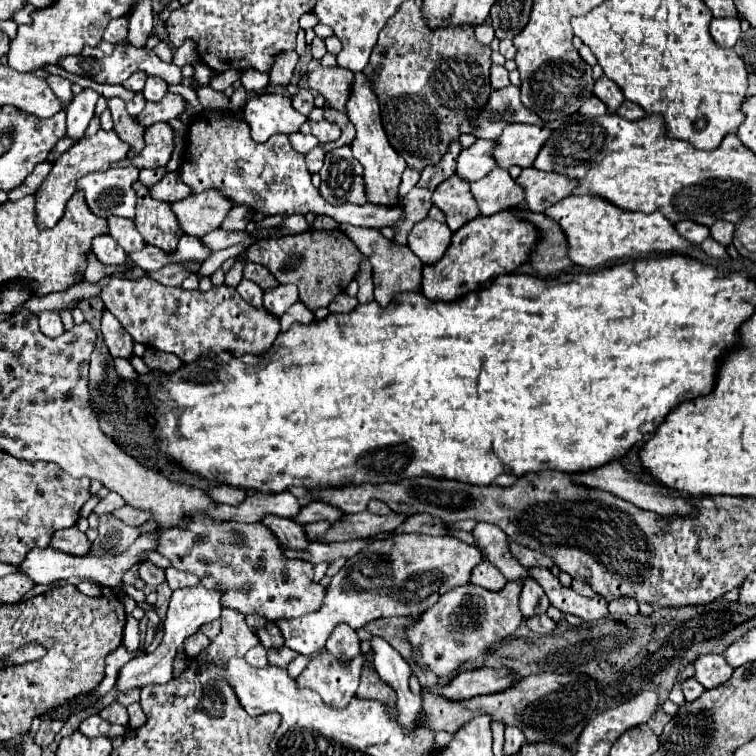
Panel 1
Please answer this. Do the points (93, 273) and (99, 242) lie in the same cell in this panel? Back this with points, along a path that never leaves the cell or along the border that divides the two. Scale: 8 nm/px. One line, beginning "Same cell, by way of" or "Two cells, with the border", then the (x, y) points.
Two cells, with the border (91, 253), (94, 253), (96, 260), (98, 260), (98, 262), (102, 262), (102, 264), (114, 266), (125, 265)

